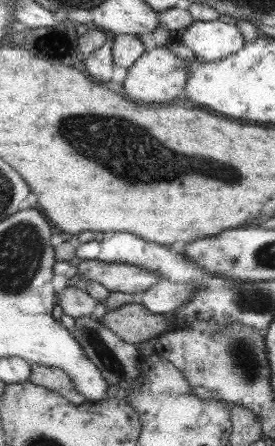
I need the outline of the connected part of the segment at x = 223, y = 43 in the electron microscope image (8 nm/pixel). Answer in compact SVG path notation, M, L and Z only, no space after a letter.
M218 20L192 21L180 36L180 44L202 62L212 62L235 53L245 43L235 25Z

